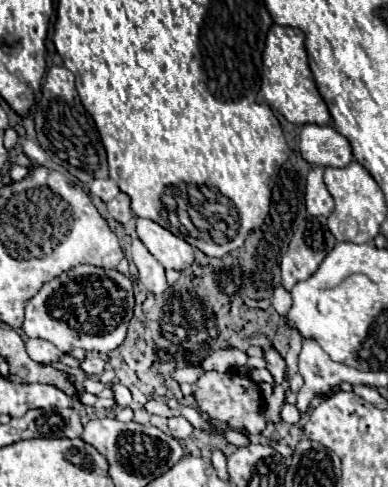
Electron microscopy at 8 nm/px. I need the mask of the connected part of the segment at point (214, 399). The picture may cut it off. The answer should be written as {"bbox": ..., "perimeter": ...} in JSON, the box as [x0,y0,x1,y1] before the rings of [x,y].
{"bbox":[192,371,266,435],"perimeter":[[[206,371],[202,377],[198,377],[192,383],[194,399],[198,403],[198,409],[214,419],[220,425],[228,425],[232,429],[244,429],[250,435],[260,435],[266,429],[266,419],[262,413],[262,397],[258,385],[248,377],[240,375],[238,371],[218,373],[218,371]]]}

